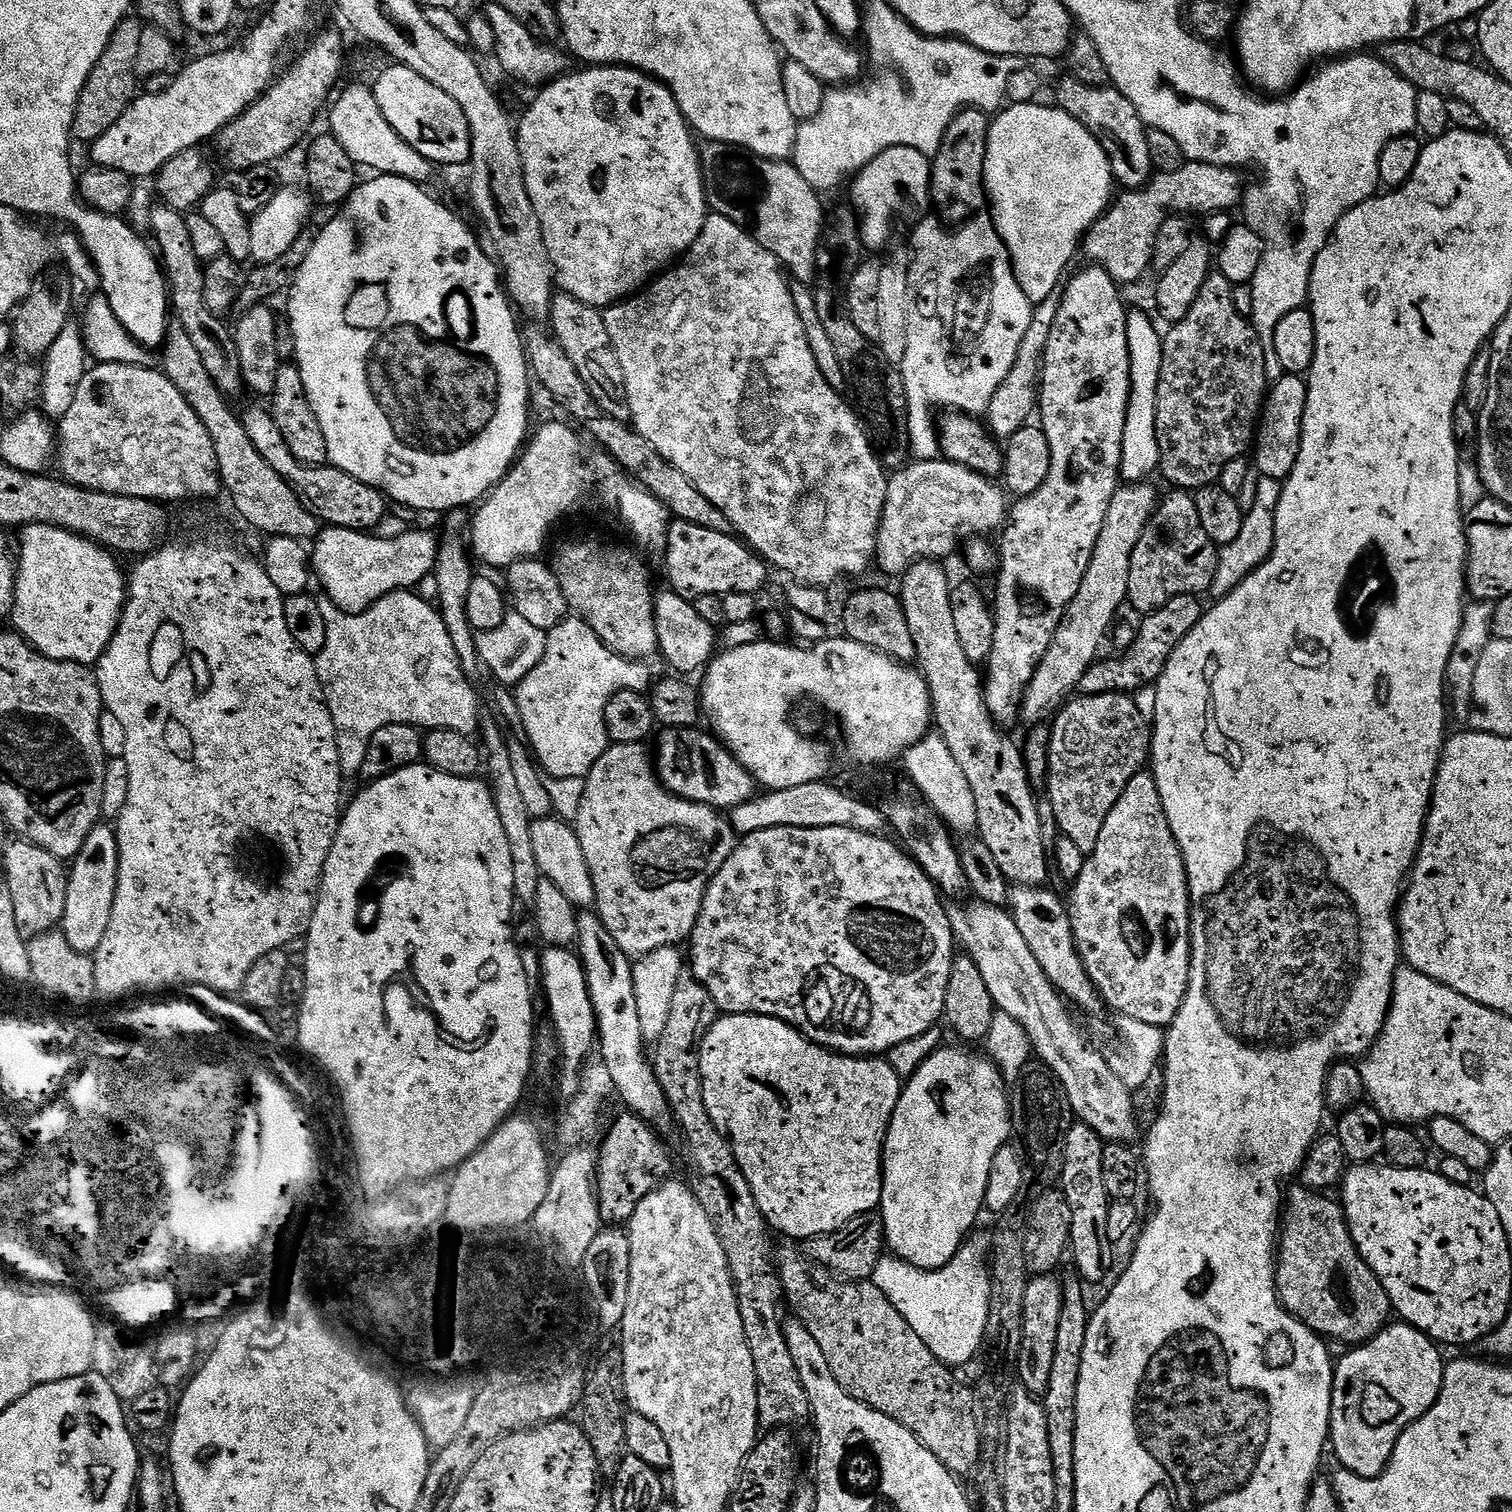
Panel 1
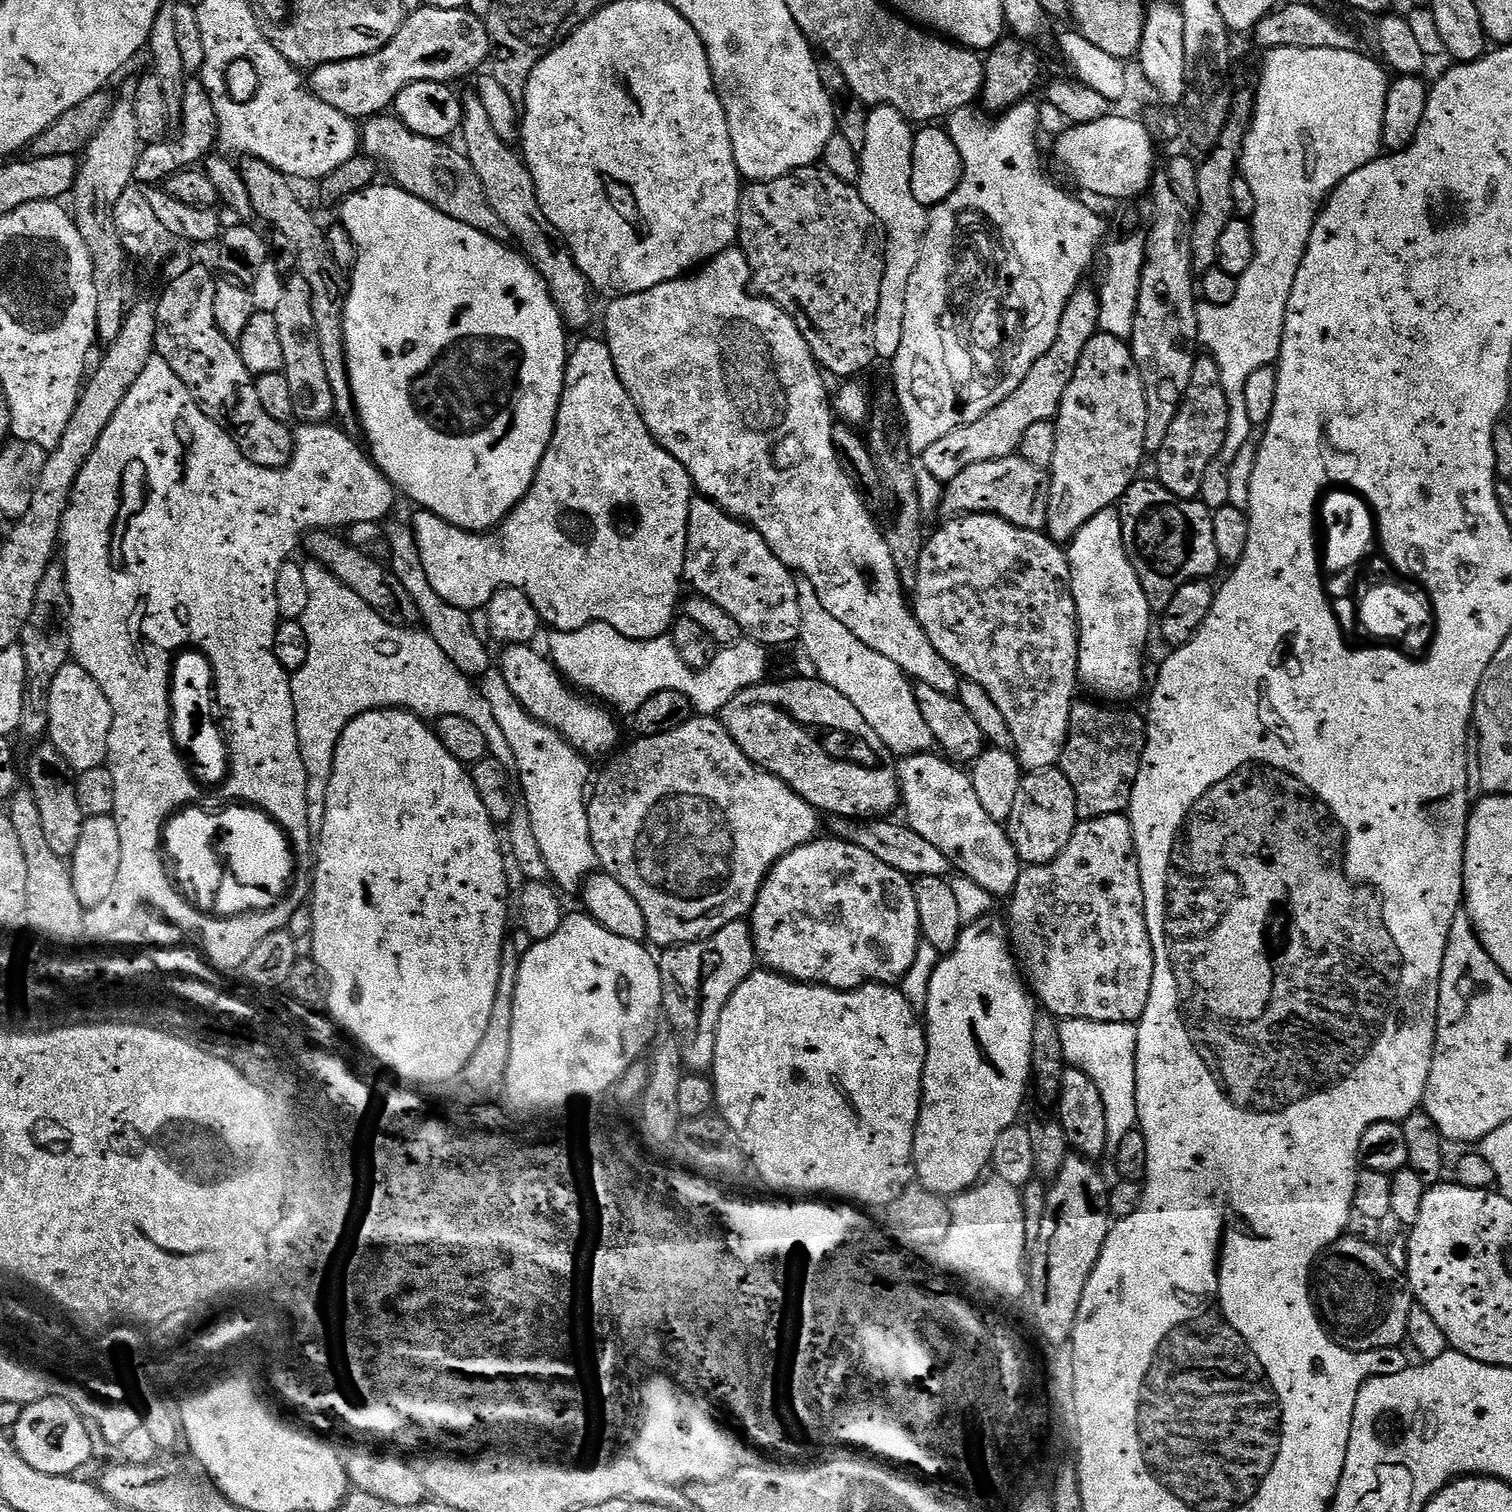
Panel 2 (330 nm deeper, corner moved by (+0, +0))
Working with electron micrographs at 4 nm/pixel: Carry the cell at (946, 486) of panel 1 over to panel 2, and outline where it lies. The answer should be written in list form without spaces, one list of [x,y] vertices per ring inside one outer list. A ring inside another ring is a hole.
[[[1019,454],[990,462],[974,462],[974,466],[962,470],[958,478],[943,485],[944,508],[949,517],[989,512],[1019,528],[1044,532],[1048,527],[1051,485],[1051,475],[1045,469],[1030,466]]]

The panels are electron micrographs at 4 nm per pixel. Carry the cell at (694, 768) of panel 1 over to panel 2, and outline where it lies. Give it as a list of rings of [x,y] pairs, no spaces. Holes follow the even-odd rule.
[[[833,815],[832,822],[833,837],[847,840],[854,846],[862,846],[862,850],[870,850],[878,862],[886,862],[886,866],[894,866],[902,875],[909,878],[918,876],[943,876],[947,877],[953,871],[952,864],[942,854],[942,850],[937,850],[935,846],[926,842],[922,834],[918,834],[907,823],[895,824],[892,818],[869,819],[861,822],[859,819],[848,819],[846,817]]]

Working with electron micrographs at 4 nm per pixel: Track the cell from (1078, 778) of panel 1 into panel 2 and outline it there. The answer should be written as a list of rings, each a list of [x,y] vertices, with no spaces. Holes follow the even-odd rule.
[[[1083,700],[1073,704],[1070,710],[1068,737],[1058,767],[1070,778],[1070,786],[1074,786],[1080,820],[1127,813],[1148,741],[1145,717],[1141,713],[1139,716],[1136,712],[1127,712],[1124,706]]]

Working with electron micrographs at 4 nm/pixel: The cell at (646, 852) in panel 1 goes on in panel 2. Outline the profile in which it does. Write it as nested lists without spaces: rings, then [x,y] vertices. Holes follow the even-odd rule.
[[[699,714],[693,715],[692,719],[687,720],[682,726],[678,726],[678,730],[670,730],[670,734],[658,734],[657,736],[640,736],[636,738],[636,741],[625,750],[621,756],[613,755],[612,761],[608,764],[608,769],[600,776],[600,781],[595,781],[594,789],[591,791],[590,799],[588,800],[588,821],[590,822],[590,836],[594,842],[594,848],[596,850],[596,856],[599,865],[603,868],[603,871],[614,877],[618,882],[622,882],[622,886],[626,886],[626,890],[630,890],[630,898],[634,898],[634,902],[638,902],[638,906],[642,906],[642,914],[646,917],[646,928],[648,930],[648,940],[651,943],[657,944],[657,949],[663,950],[665,948],[676,948],[680,944],[693,944],[699,940],[705,940],[710,938],[714,934],[718,934],[718,930],[722,930],[722,926],[730,926],[730,922],[735,920],[745,919],[751,913],[752,907],[756,905],[756,899],[758,898],[760,891],[764,886],[764,881],[768,879],[768,873],[771,872],[772,867],[780,861],[780,859],[786,854],[790,854],[790,850],[794,850],[798,846],[808,844],[810,841],[817,839],[818,833],[816,832],[820,828],[821,817],[818,815],[817,810],[812,808],[800,797],[794,789],[791,788],[784,781],[780,781],[774,774],[764,772],[754,762],[750,760],[739,748],[738,743],[731,737],[731,734],[727,732],[726,726],[723,724],[720,718],[716,716],[702,716]]]

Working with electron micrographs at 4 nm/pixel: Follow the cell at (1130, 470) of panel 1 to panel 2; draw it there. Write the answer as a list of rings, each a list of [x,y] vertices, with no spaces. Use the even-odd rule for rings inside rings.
[[[1115,507],[1102,510],[1098,514],[1094,514],[1094,518],[1090,518],[1090,522],[1086,522],[1086,526],[1082,526],[1082,530],[1078,530],[1078,534],[1067,545],[1068,565],[1070,566],[1070,578],[1072,579],[1072,593],[1074,594],[1074,602],[1076,603],[1076,613],[1080,619],[1080,653],[1078,654],[1078,680],[1081,685],[1084,684],[1093,692],[1093,697],[1099,698],[1104,702],[1128,702],[1124,700],[1132,700],[1139,692],[1145,691],[1143,668],[1146,661],[1144,647],[1148,644],[1148,635],[1154,632],[1154,613],[1150,602],[1146,598],[1146,594],[1142,590],[1142,582],[1138,578],[1138,574],[1134,570],[1134,566],[1130,562],[1128,552],[1124,549],[1124,535],[1122,534],[1122,522],[1120,521],[1119,511]]]

